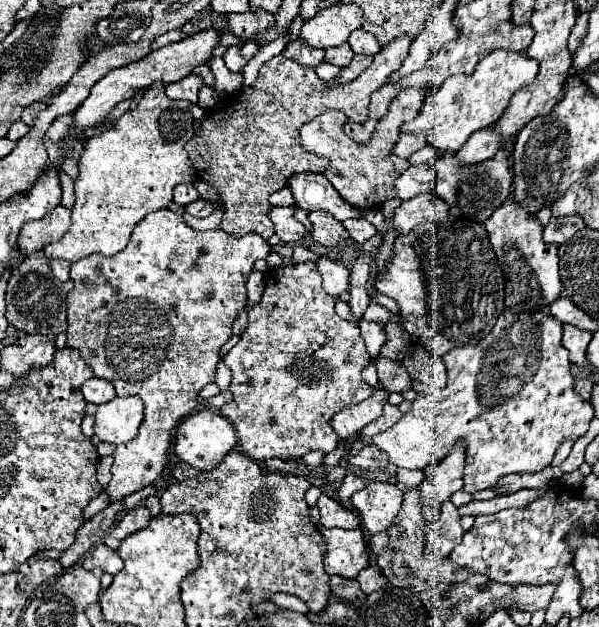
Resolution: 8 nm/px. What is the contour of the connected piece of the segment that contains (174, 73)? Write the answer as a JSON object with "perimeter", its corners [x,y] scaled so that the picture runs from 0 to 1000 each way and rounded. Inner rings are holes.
{"perimeter":[[[339,48],[339,51],[329,51],[329,54],[319,54],[312,61],[306,61],[302,67],[292,67],[292,70],[279,70],[265,80],[255,80],[249,89],[242,89],[239,96],[229,96],[229,99],[219,99],[205,108],[192,108],[185,112],[175,124],[169,124],[149,156],[129,172],[129,179],[122,182],[125,185],[125,214],[139,214],[145,204],[155,204],[162,201],[172,185],[202,159],[215,159],[222,156],[232,144],[242,144],[245,137],[252,137],[259,128],[269,128],[275,134],[282,131],[299,131],[302,124],[316,121],[322,115],[322,108],[336,105],[336,102],[346,102],[349,93],[352,93],[352,83],[356,77],[366,73],[366,48]]]}

